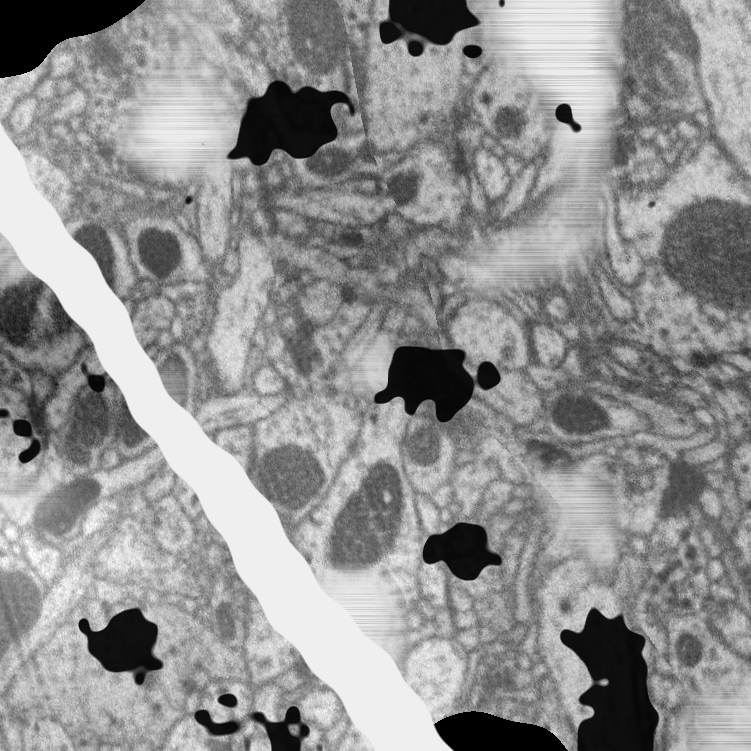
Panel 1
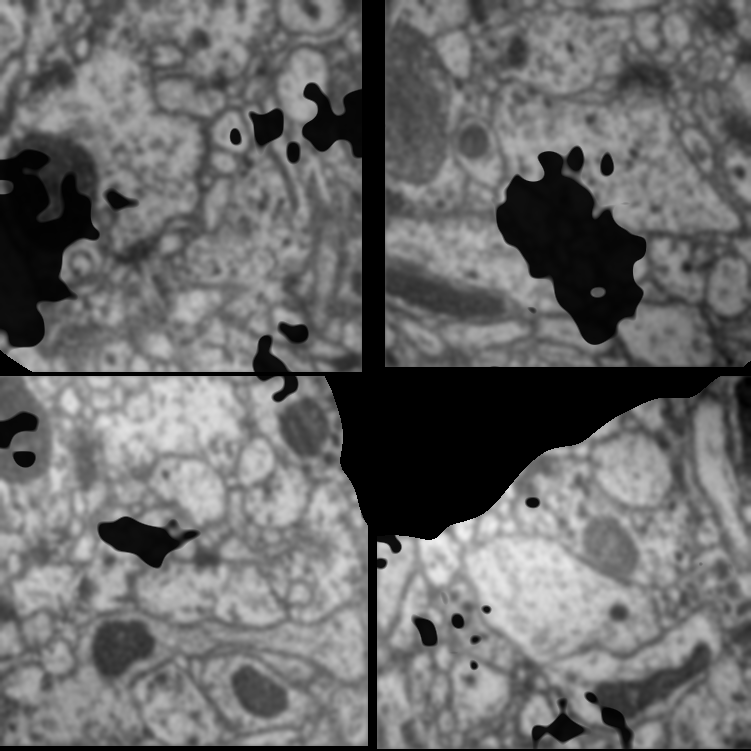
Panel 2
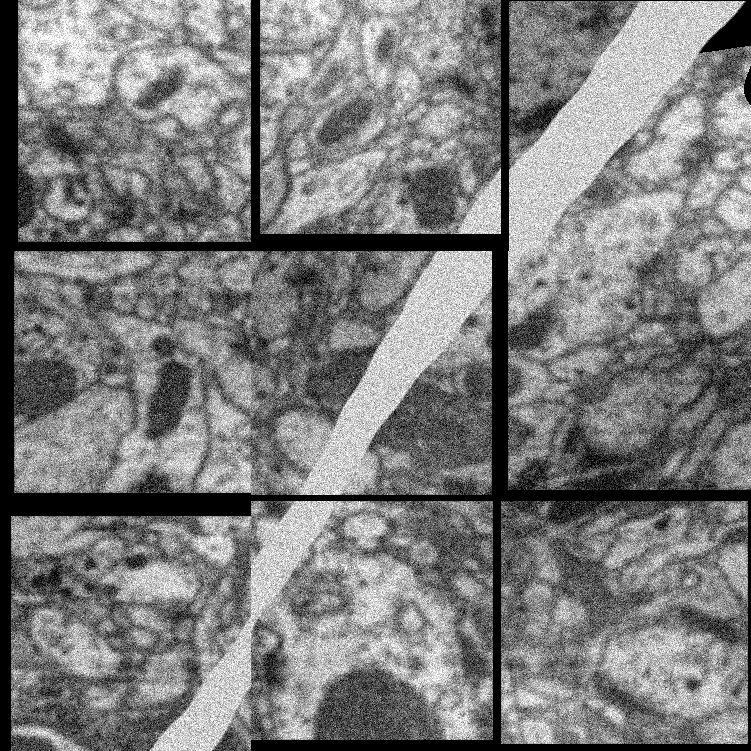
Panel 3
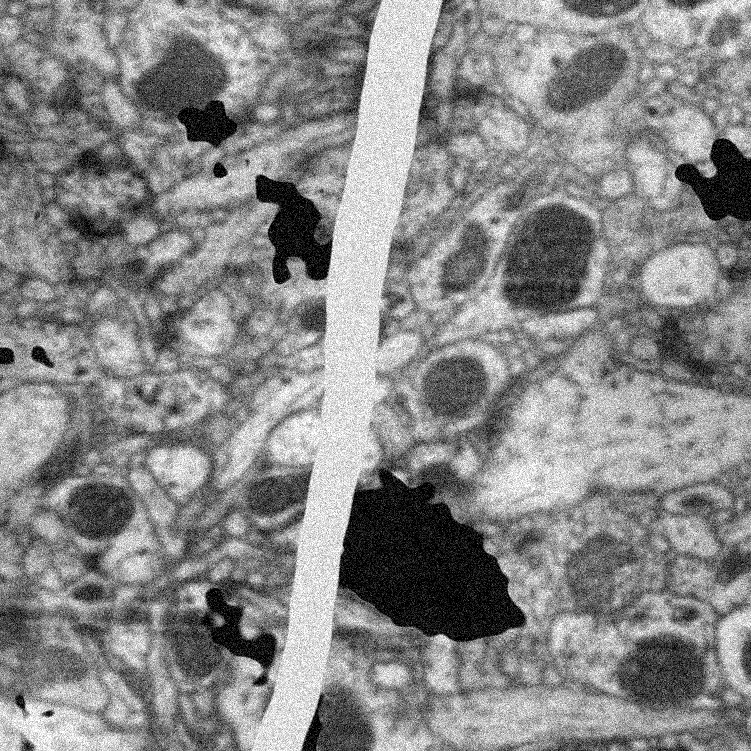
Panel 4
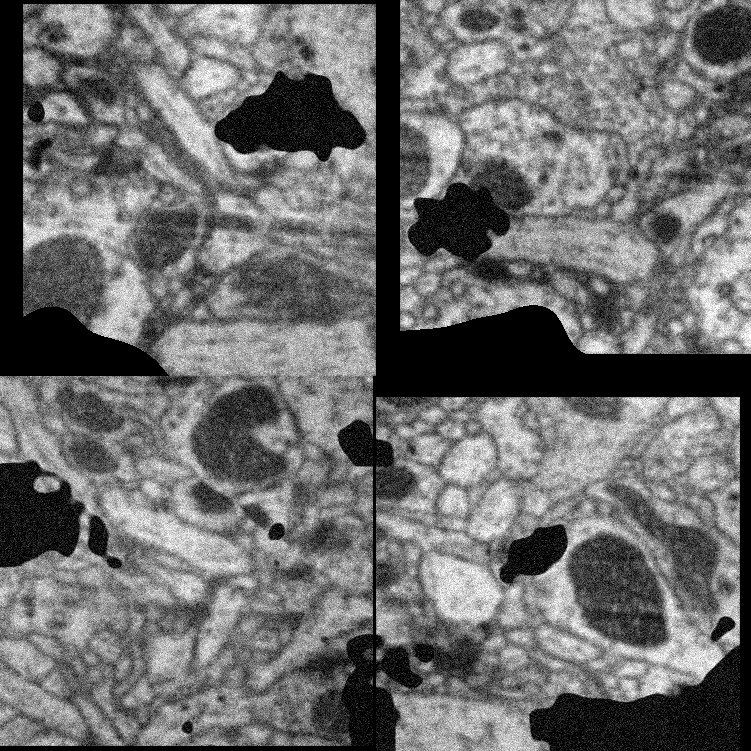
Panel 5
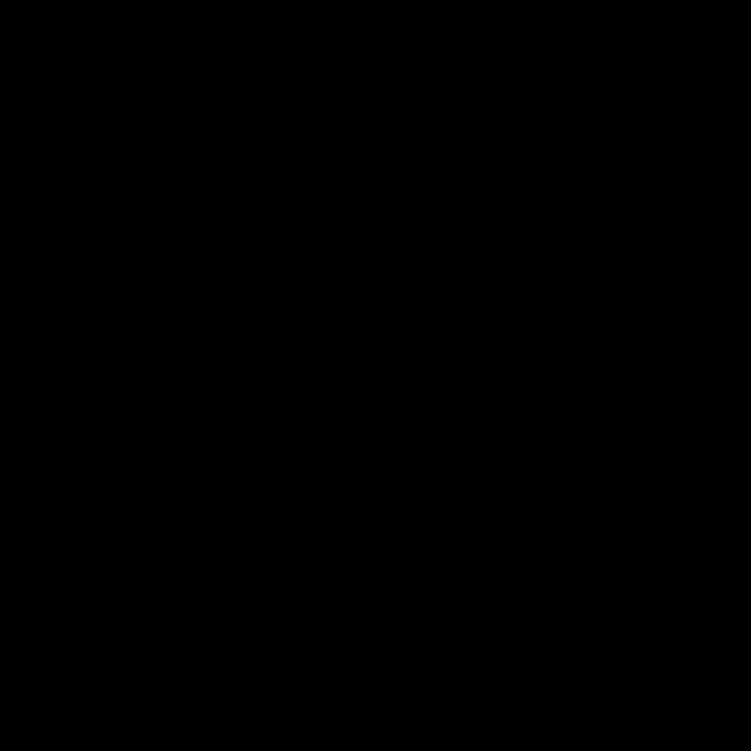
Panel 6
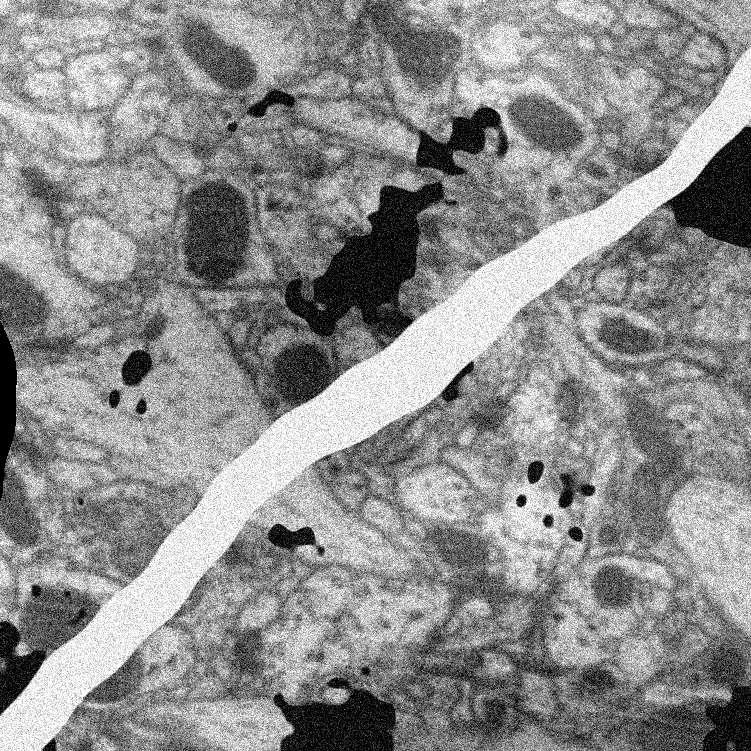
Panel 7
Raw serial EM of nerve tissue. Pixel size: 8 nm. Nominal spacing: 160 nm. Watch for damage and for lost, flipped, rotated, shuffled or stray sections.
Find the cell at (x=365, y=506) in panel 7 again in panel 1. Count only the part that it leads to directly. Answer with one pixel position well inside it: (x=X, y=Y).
(x=550, y=347)

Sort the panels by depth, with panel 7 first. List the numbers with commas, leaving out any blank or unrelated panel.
7, 4, 5, 1, 3, 2

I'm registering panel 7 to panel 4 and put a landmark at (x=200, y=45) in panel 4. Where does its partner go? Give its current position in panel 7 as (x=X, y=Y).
(x=537, y=69)

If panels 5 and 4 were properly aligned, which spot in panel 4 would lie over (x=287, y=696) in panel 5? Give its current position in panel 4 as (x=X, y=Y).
(x=76, y=340)

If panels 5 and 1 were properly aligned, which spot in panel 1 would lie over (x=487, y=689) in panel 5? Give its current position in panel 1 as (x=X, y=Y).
(x=515, y=608)

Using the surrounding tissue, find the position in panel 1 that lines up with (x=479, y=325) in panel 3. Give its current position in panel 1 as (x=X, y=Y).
(x=358, y=465)

